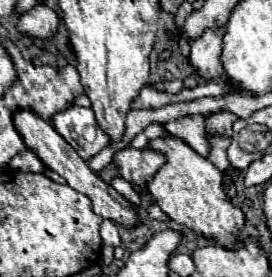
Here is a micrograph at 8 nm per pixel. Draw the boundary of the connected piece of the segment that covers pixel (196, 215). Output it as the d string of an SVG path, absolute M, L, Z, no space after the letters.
M168 132L164 138L150 140L148 148L166 156L166 164L160 170L156 170L154 178L148 182L148 192L154 196L156 204L174 222L188 226L196 234L202 234L206 238L214 238L222 246L236 248L236 234L242 228L244 214L226 198L226 192L222 188L222 172L204 156L194 152L184 140Z

